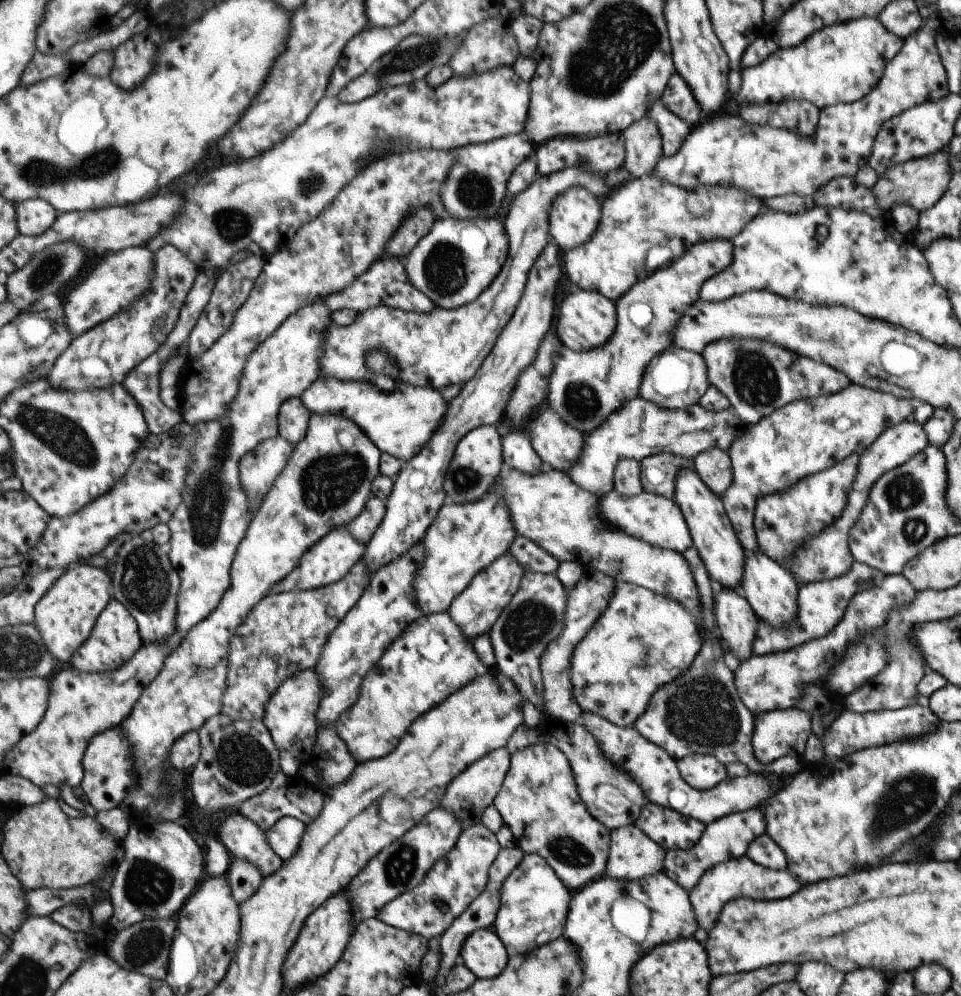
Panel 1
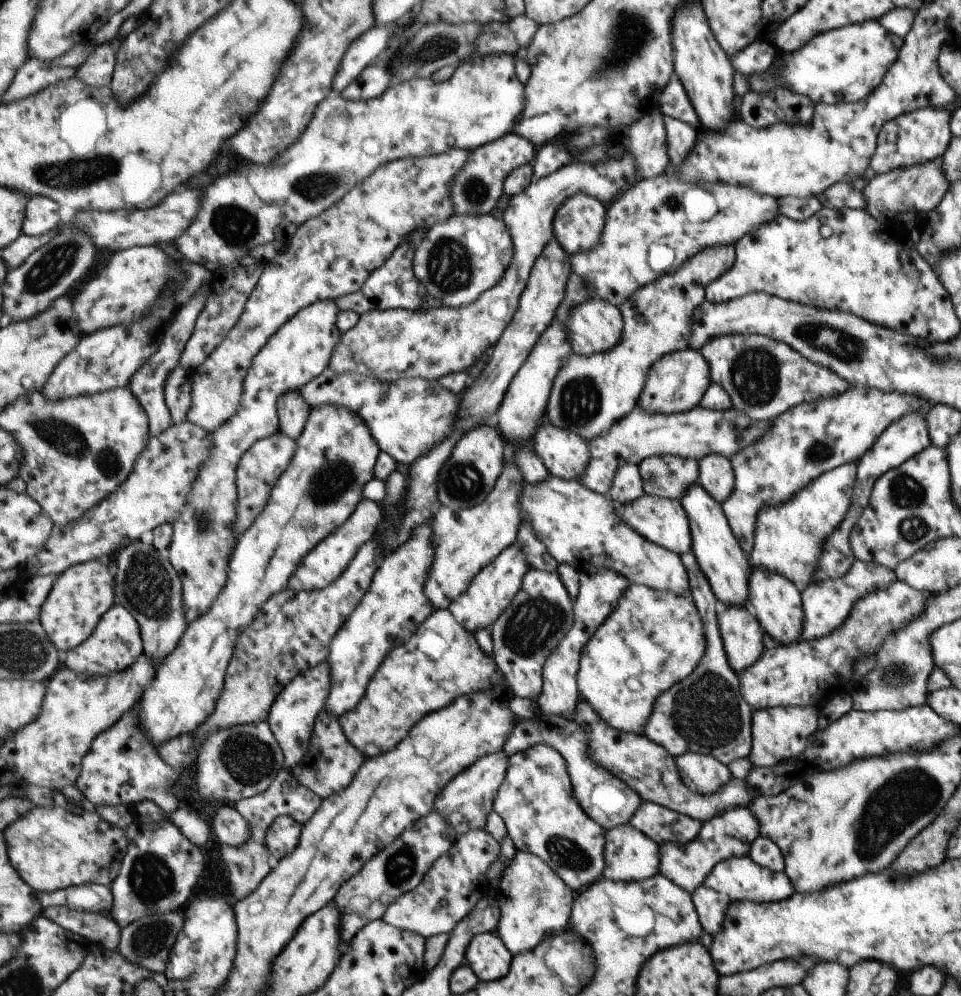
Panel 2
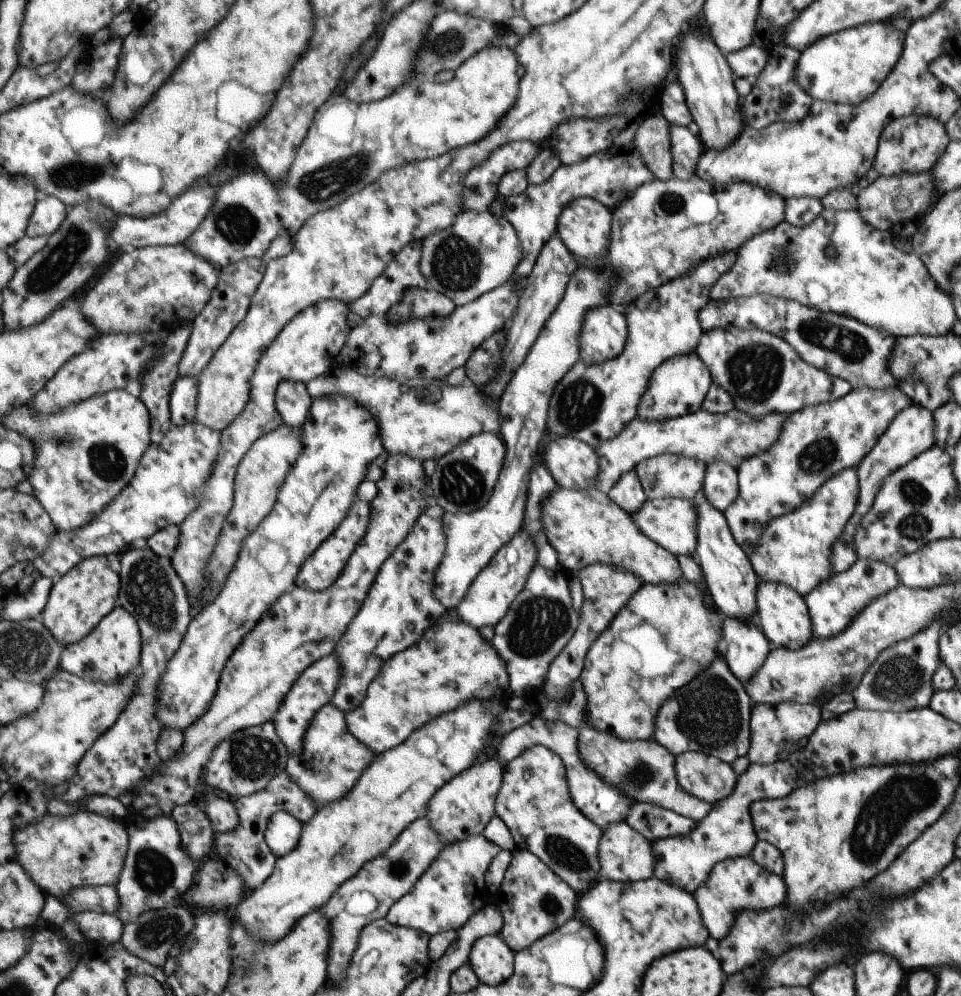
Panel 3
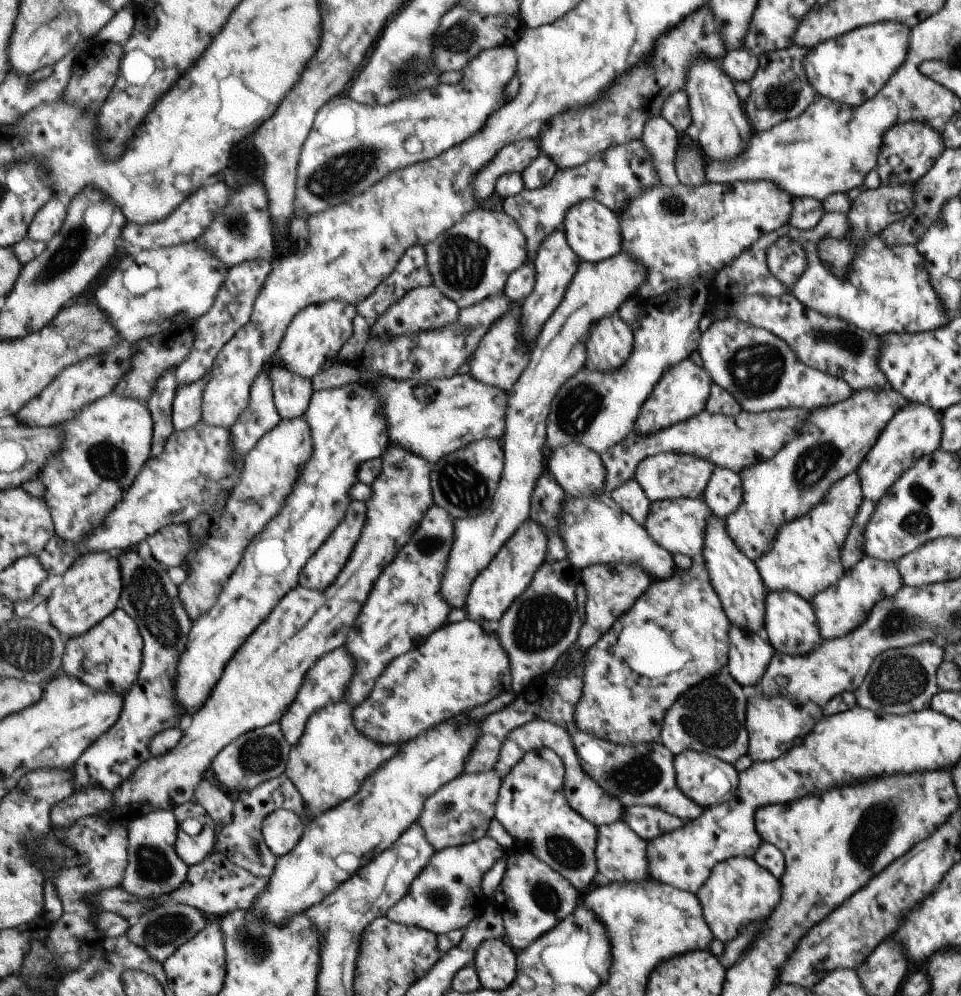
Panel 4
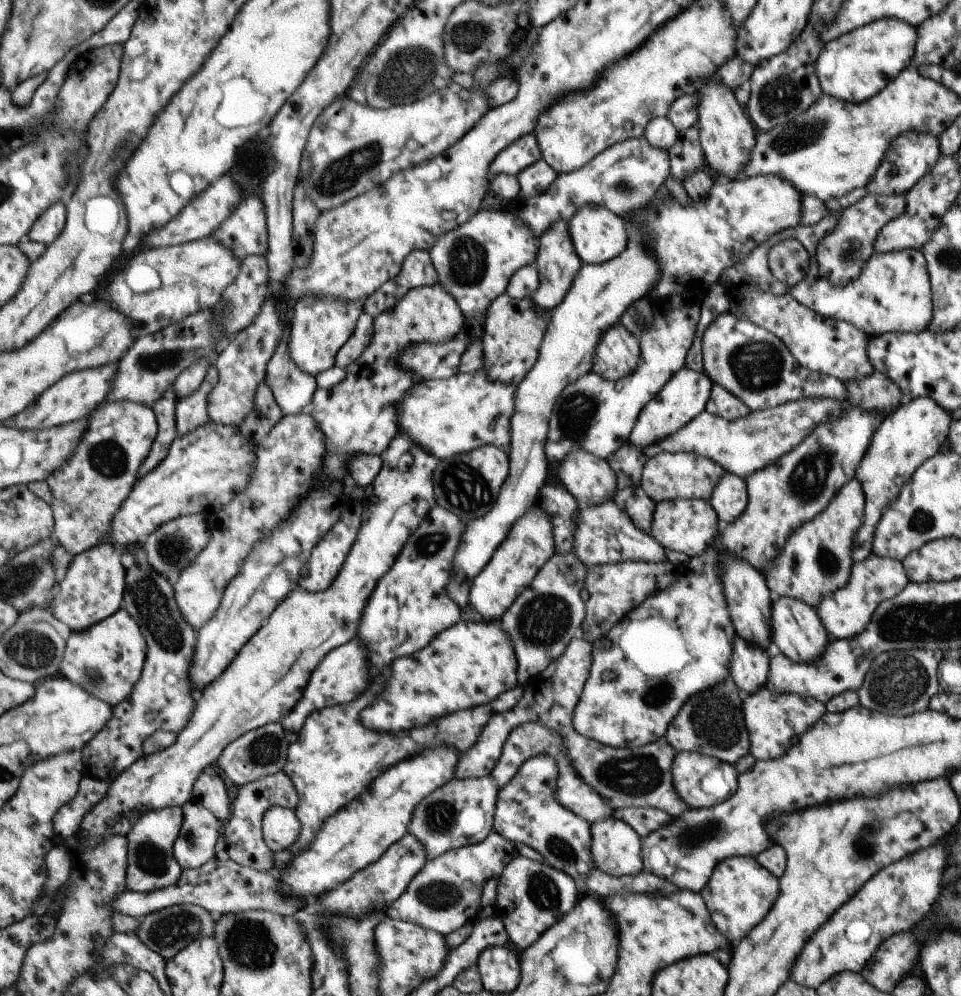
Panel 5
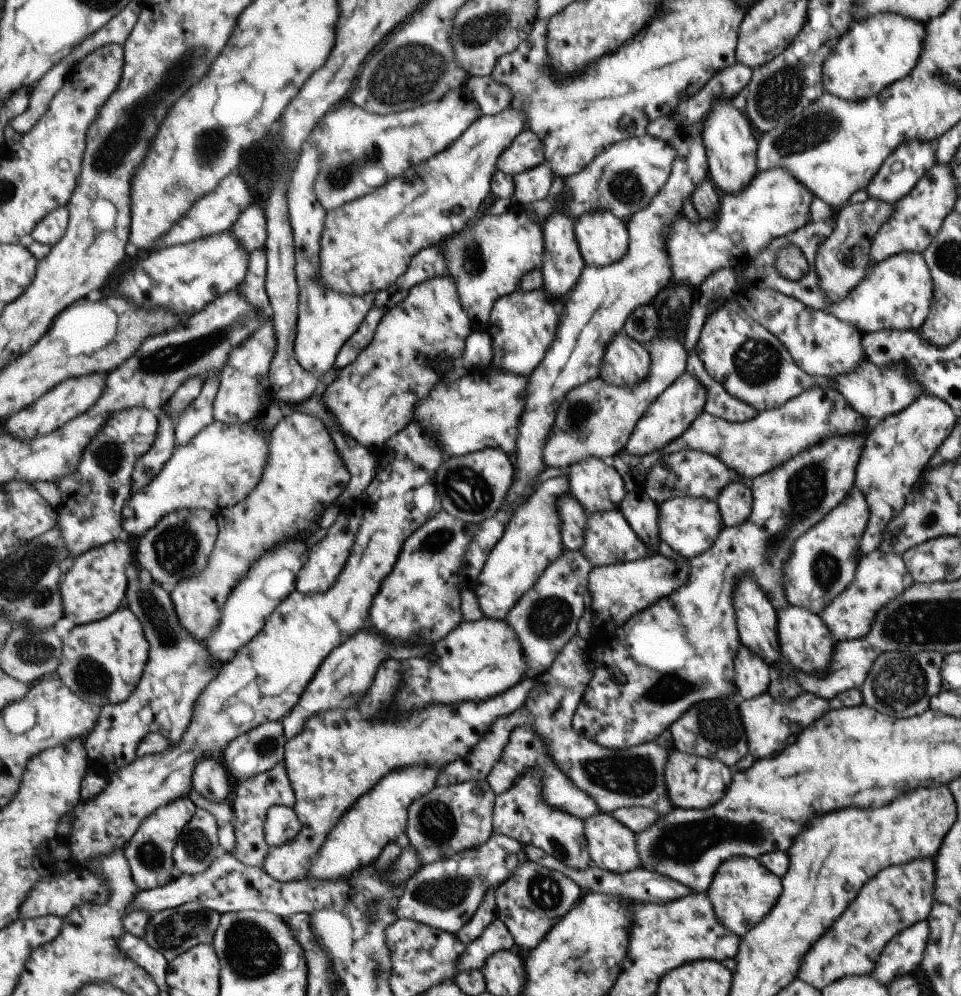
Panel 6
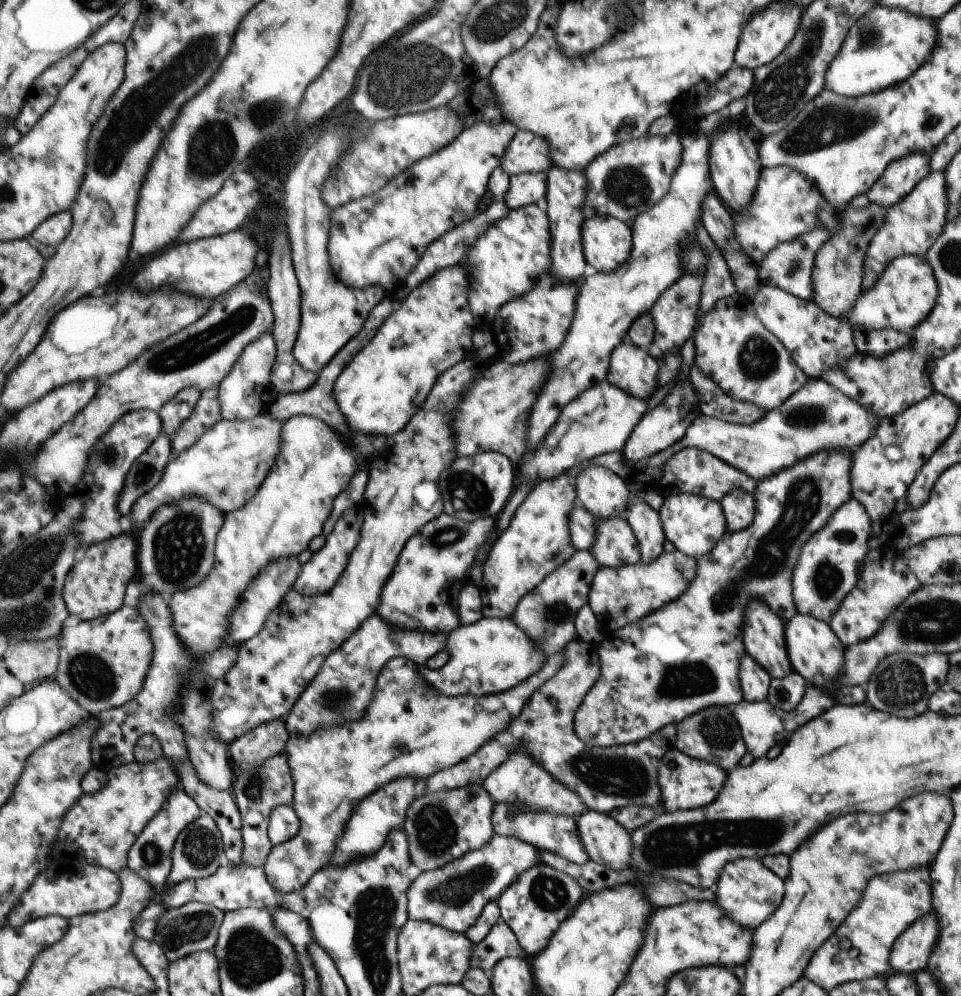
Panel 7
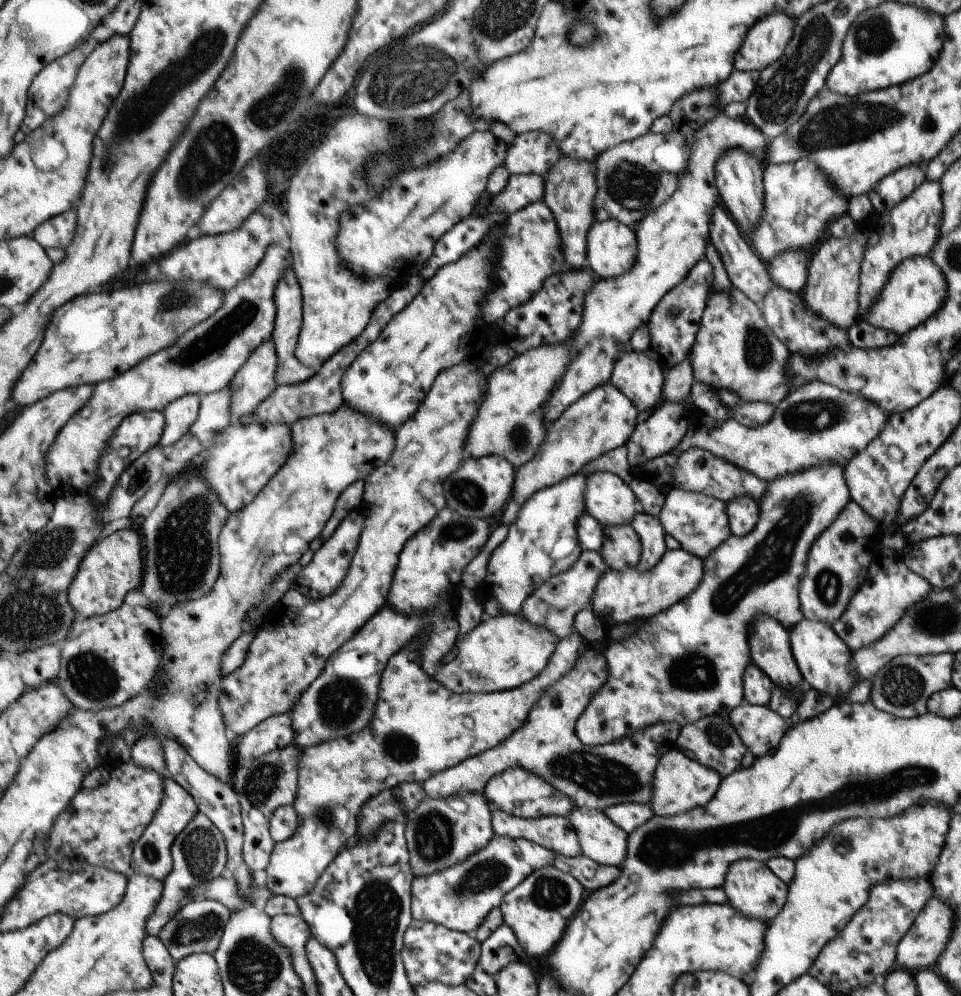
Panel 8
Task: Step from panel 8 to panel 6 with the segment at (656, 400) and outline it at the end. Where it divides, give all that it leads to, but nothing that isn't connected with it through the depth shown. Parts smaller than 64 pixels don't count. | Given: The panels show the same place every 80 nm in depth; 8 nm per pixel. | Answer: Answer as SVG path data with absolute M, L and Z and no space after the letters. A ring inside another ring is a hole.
M619 332L602 356L599 377L612 385L634 387L650 375L650 355L625 332Z

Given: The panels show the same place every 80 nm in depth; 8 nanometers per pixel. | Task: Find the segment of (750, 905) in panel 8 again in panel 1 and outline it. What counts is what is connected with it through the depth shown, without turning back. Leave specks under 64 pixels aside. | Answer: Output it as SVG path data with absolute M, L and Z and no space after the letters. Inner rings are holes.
M747 855L714 864L708 868L698 883L688 892L688 899L699 929L711 930L723 905L730 900L745 898L756 901L774 901L791 896L799 890L799 881L785 868L783 871L763 868Z

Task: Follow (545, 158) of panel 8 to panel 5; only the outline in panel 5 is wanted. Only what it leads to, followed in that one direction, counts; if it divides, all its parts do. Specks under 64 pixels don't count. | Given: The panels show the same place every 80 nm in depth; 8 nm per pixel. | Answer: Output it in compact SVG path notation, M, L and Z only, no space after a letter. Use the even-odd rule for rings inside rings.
M535 133L526 134L507 147L494 160L491 166L492 178L499 173L507 173L517 177L526 168L540 161L542 156L538 136Z

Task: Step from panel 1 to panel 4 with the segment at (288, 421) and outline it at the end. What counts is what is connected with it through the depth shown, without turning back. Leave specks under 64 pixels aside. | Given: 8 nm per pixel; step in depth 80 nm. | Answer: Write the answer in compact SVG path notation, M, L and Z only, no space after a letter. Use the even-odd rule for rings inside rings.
M281 363L274 364L270 372L274 384L274 399L283 419L306 416L314 396L312 379L295 374Z

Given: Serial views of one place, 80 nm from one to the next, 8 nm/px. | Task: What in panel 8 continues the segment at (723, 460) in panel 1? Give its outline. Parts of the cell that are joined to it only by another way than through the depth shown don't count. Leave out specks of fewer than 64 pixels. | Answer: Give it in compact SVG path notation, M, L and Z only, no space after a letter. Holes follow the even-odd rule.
M739 497L726 502L726 515L730 534L745 536L757 524L758 503L747 497Z

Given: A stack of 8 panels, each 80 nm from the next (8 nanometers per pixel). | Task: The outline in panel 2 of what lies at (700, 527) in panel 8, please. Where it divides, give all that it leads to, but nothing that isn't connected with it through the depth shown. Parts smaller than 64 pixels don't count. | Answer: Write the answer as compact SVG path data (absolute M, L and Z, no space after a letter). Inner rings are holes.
M644 494L631 504L615 503L615 506L616 513L621 517L621 520L629 528L639 533L639 536L674 552L676 555L690 551L691 539L687 515L678 500Z

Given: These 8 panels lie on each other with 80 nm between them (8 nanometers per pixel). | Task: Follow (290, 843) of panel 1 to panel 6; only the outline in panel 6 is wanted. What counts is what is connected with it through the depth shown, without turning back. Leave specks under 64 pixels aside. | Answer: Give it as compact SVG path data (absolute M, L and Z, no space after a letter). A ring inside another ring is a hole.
M275 805L270 808L266 820L266 841L271 847L280 847L291 843L301 832L302 822L294 808Z

